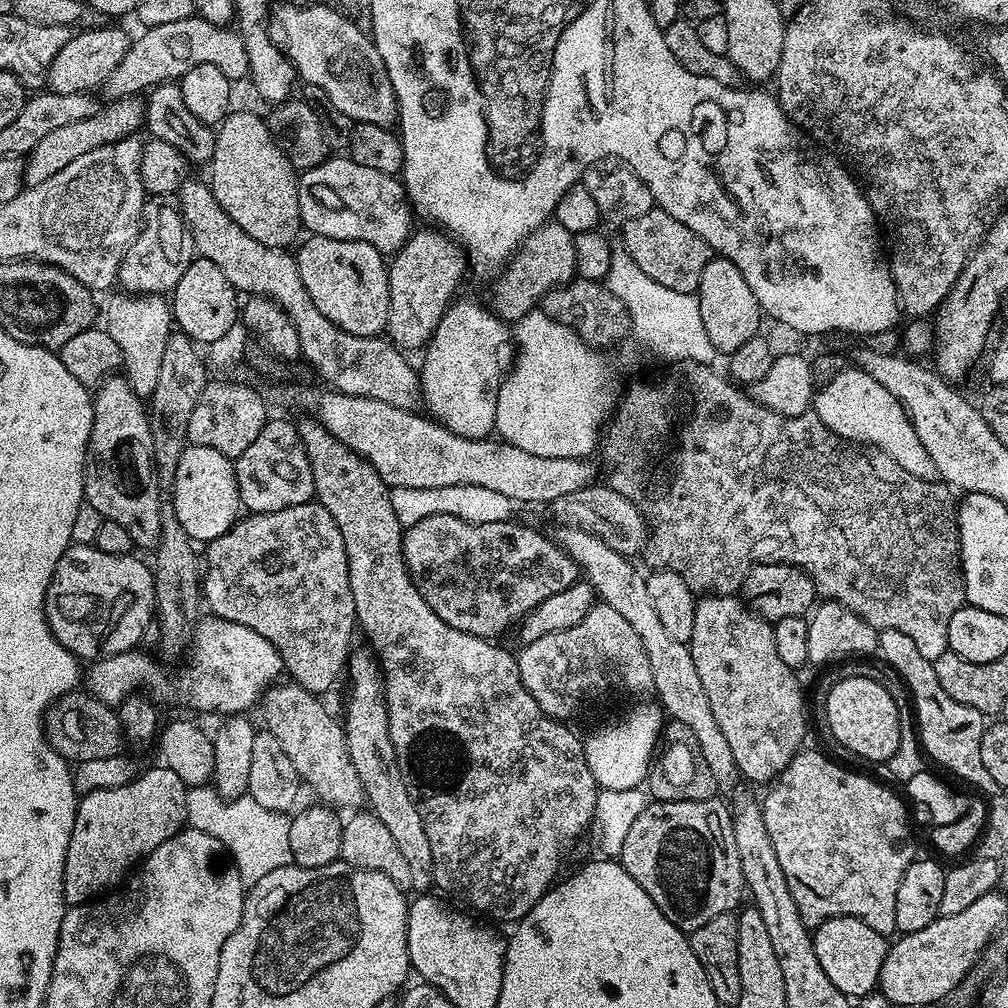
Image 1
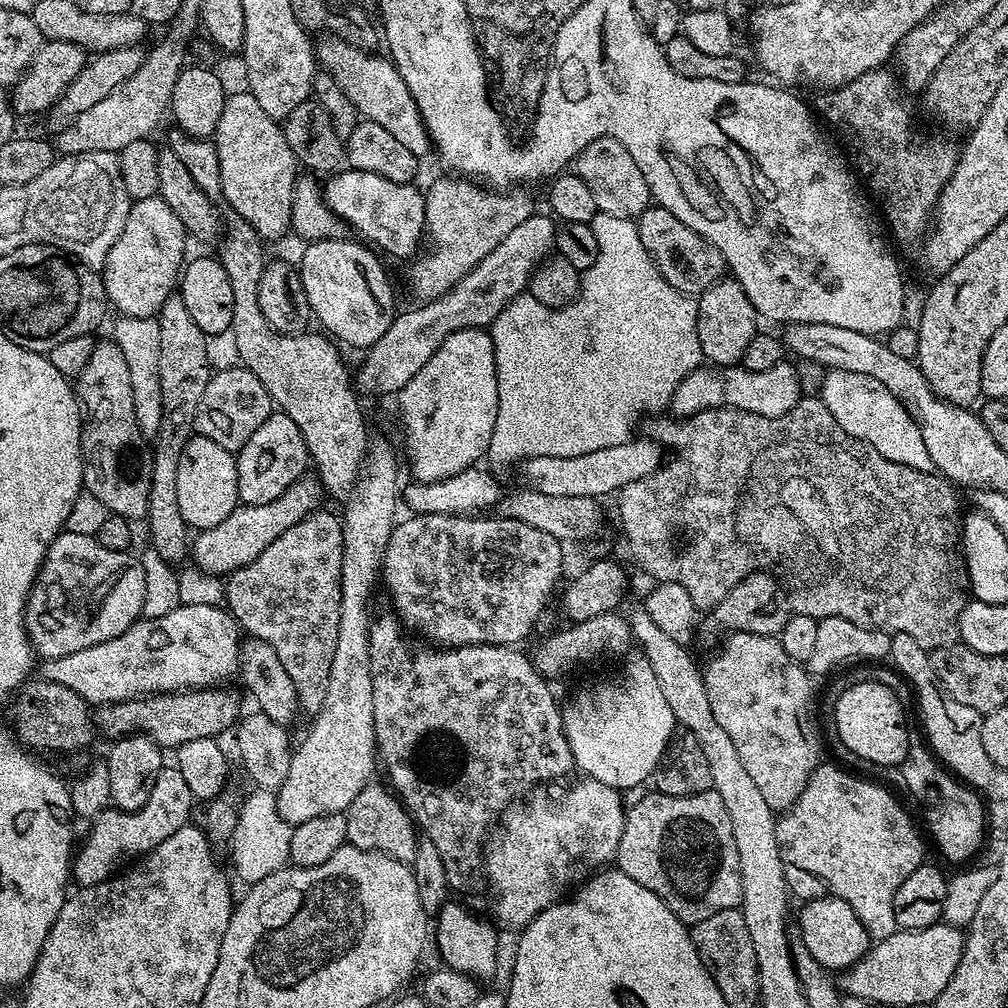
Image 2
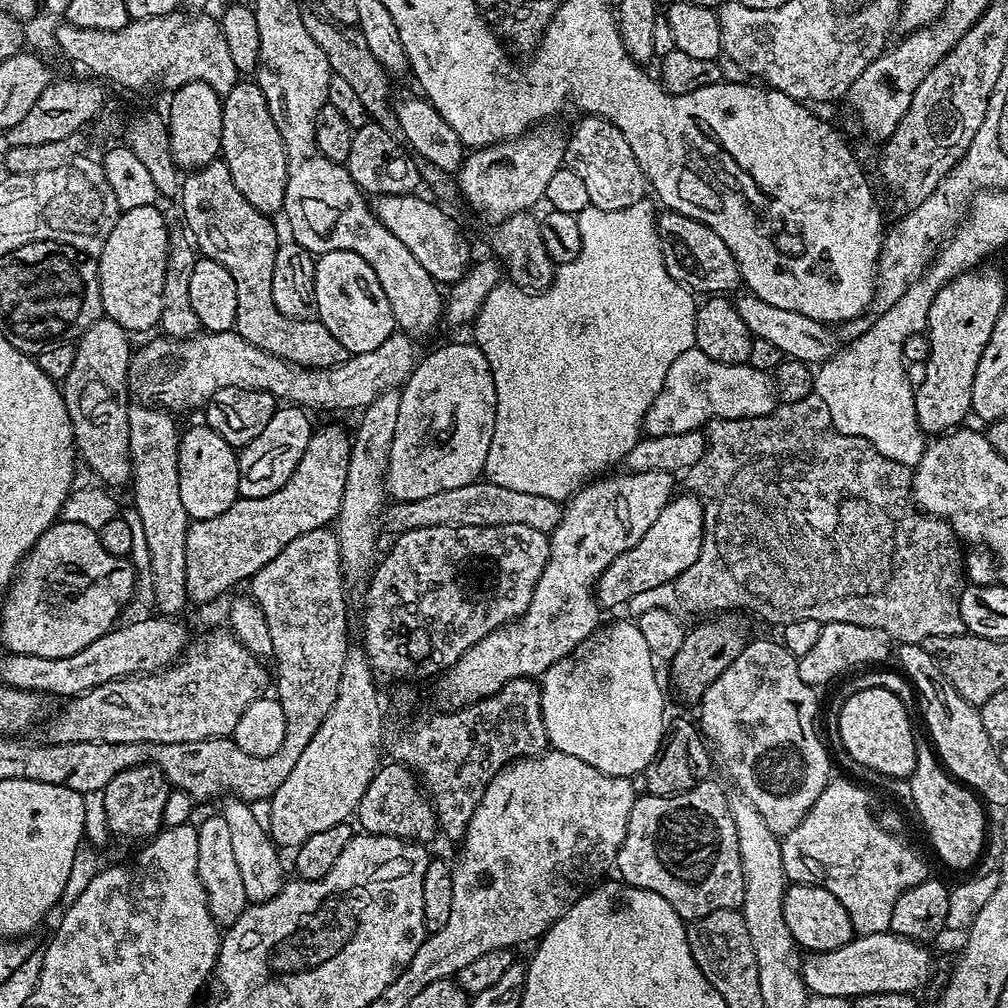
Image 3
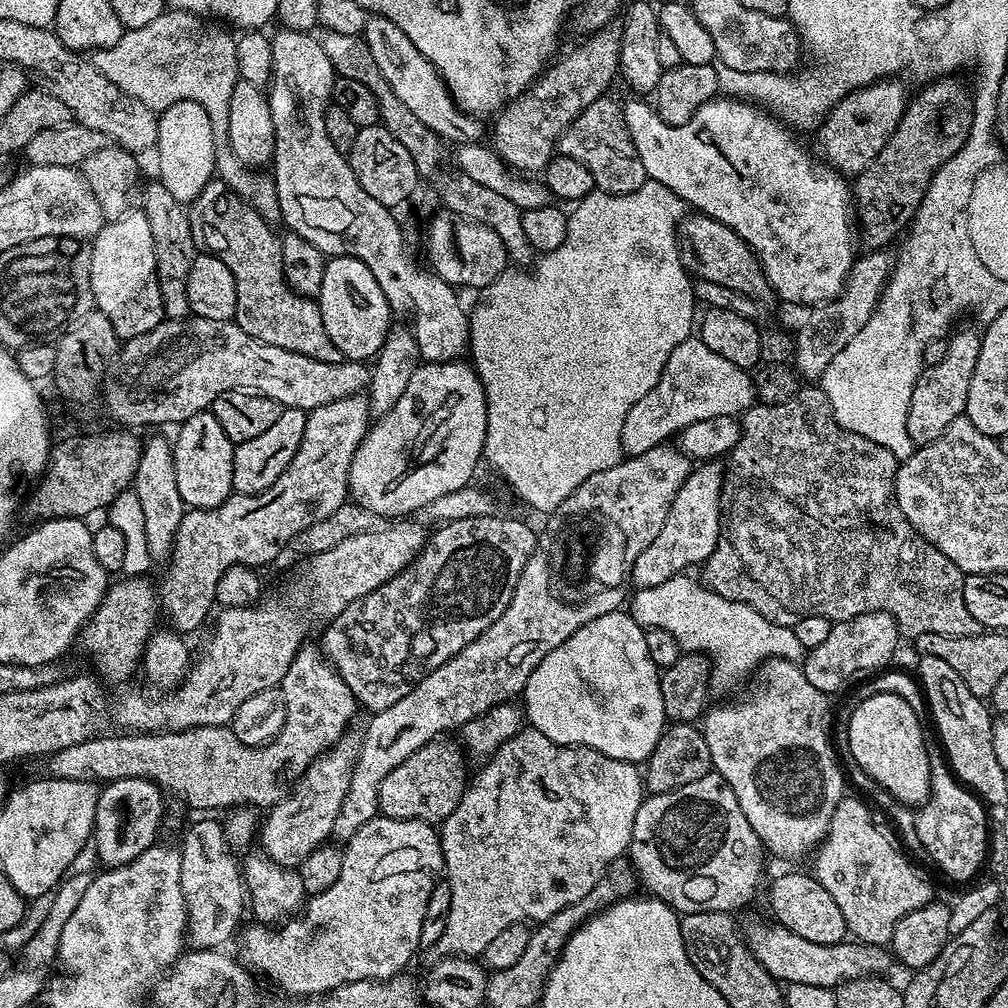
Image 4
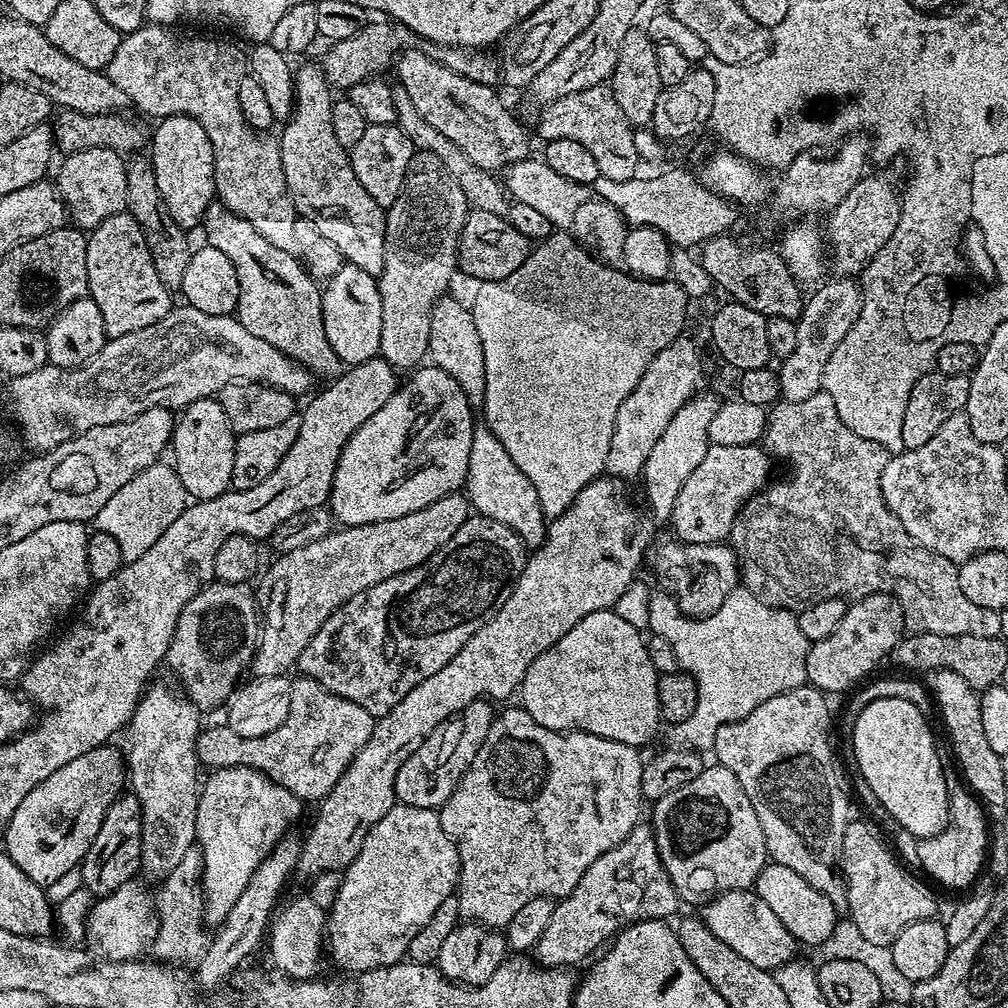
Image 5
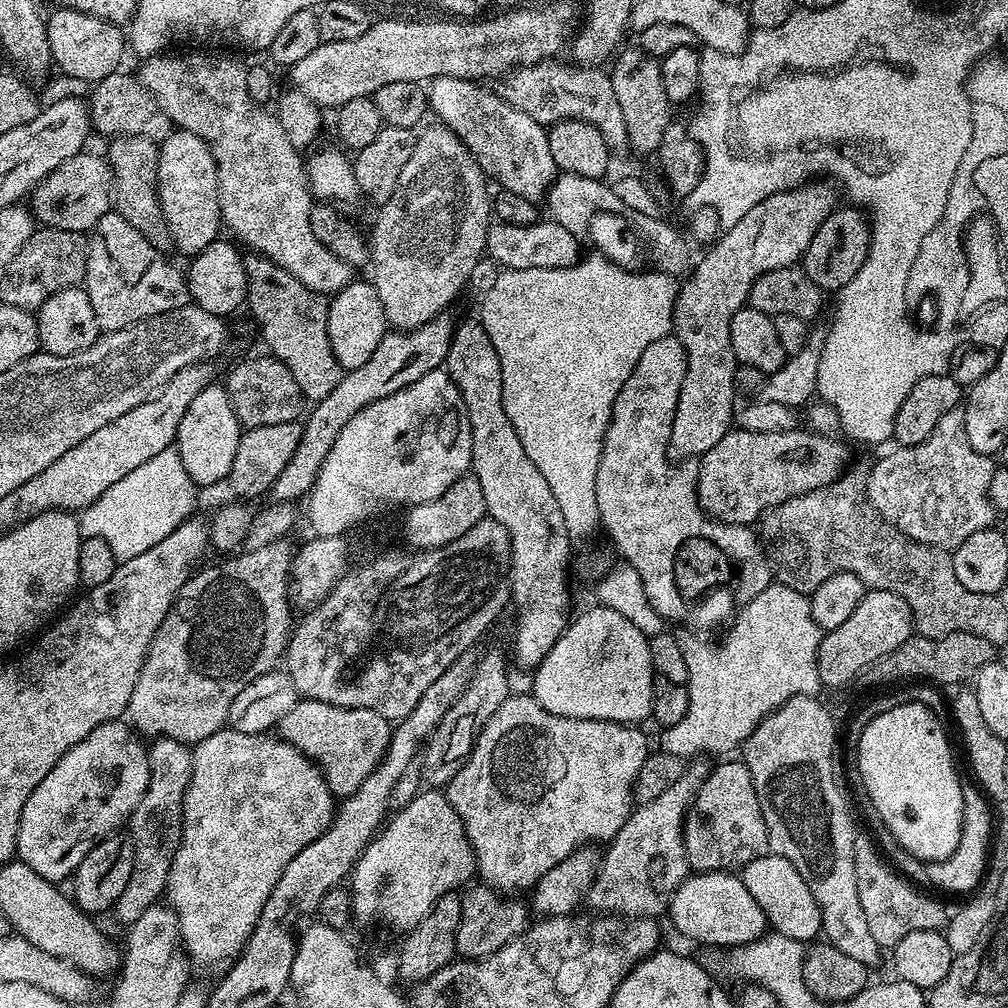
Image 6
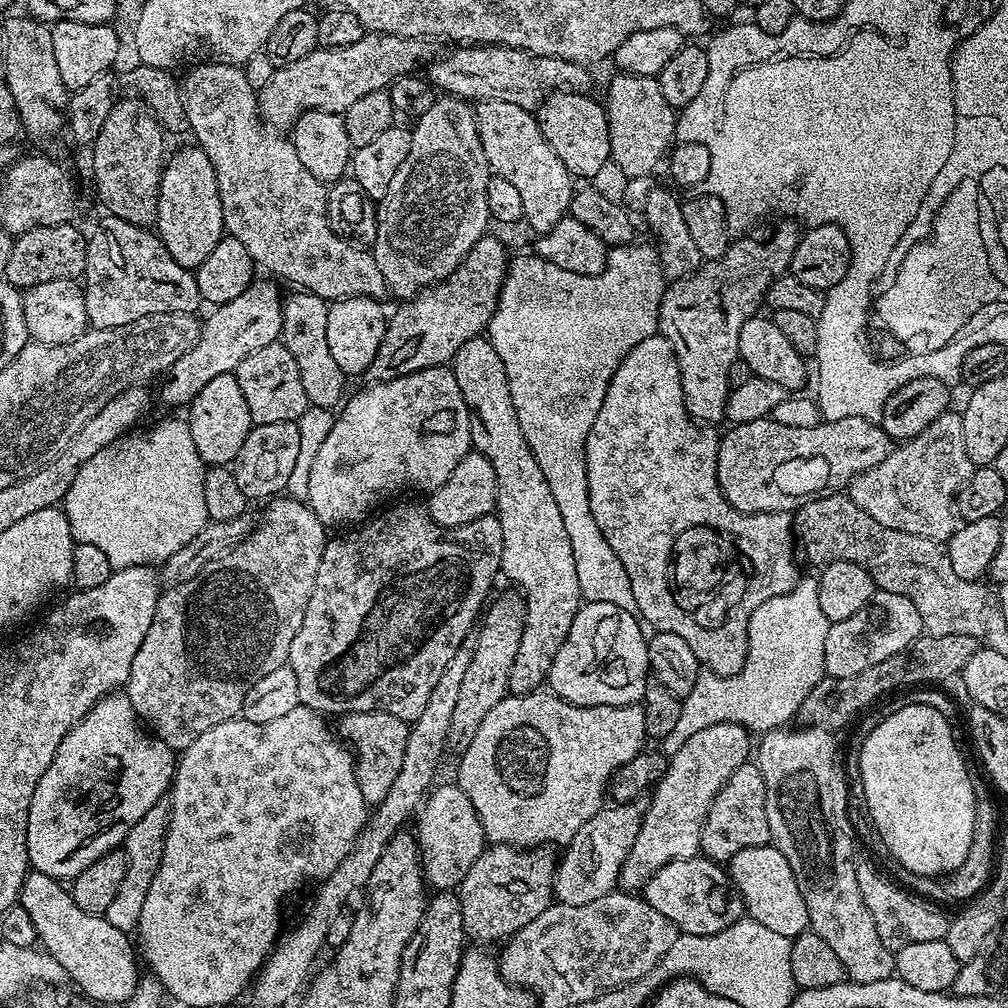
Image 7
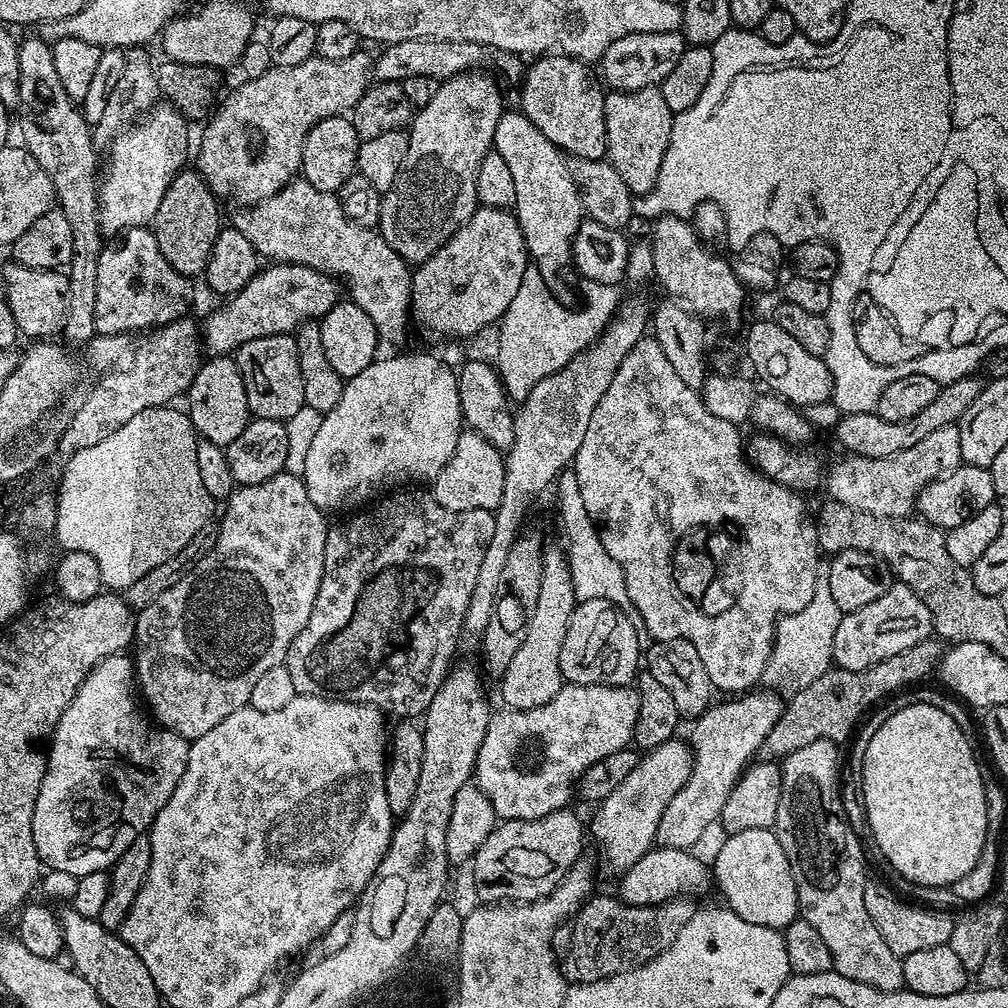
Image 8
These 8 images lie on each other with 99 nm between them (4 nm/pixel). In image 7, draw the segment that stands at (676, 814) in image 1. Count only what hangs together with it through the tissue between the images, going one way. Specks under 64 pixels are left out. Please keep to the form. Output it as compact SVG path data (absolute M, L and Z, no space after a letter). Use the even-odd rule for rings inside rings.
M746 762L730 774L726 786L718 790L714 802L704 819L704 829L700 839L700 852L709 860L727 862L738 850L746 846L762 846L771 841L770 826L766 818L766 782L762 778L760 765Z

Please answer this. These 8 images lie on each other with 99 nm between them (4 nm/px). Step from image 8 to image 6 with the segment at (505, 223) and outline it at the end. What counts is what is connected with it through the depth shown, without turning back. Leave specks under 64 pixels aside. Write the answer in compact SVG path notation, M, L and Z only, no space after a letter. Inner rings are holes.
M441 314L417 328L385 331L382 342L378 342L378 350L370 354L370 362L347 369L342 382L334 386L334 391L311 405L312 413L310 408L308 420L306 416L303 421L304 433L298 442L298 450L294 458L290 458L286 470L282 470L282 474L278 474L272 483L271 495L280 502L303 501L316 485L322 462L326 462L330 446L334 446L334 438L342 434L342 426L346 426L346 422L350 422L358 410L370 406L370 402L378 402L378 398L386 398L418 382L422 374L430 374L441 367L448 359L453 327L454 320L448 314Z

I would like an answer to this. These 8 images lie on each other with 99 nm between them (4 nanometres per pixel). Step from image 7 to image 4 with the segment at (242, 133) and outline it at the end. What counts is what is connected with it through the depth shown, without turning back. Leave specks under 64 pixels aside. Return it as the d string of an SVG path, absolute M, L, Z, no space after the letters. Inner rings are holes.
M166 10L154 22L147 26L129 28L118 42L109 48L97 48L91 53L90 59L94 67L118 90L130 94L130 98L138 98L142 106L150 106L152 111L159 114L164 112L174 102L190 100L198 102L206 114L210 114L210 122L214 130L214 142L216 143L216 171L215 175L226 182L236 194L246 201L251 208L258 210L262 219L269 222L280 220L280 203L278 202L278 190L276 181L267 171L248 168L234 154L234 150L228 145L228 115L230 114L230 94L234 94L236 81L240 79L238 74L238 54L236 53L236 36L227 27L213 22L211 19L195 16L193 12L181 12L179 10Z

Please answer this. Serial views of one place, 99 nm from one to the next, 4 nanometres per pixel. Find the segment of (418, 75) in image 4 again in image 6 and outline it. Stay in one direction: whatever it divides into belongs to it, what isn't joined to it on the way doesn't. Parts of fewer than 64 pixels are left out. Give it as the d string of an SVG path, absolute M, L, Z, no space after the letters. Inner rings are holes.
M438 77L427 89L431 115L468 147L485 174L496 172L503 191L539 201L539 196L541 199L547 193L558 175L545 125L534 122L534 118L522 114L522 110L514 110L514 106L498 98L491 87L484 87L488 86L474 80Z

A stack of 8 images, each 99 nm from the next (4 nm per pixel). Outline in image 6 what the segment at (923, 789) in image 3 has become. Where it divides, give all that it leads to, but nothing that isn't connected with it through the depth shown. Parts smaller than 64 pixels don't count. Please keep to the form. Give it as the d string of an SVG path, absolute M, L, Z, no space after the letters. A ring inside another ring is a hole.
M972 782L964 784L962 802L962 834L958 838L958 846L950 858L934 860L928 864L928 884L944 892L972 894L972 891L976 892L981 887L989 866L990 845L994 839L994 808L988 797Z

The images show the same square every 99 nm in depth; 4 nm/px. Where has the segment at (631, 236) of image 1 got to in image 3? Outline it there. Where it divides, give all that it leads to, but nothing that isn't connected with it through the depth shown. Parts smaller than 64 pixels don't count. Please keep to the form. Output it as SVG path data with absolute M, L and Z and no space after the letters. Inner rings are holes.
M664 210L659 213L656 229L660 235L664 271L669 281L696 294L732 294L737 291L736 287L741 287L738 262L734 254L730 254L730 246L726 246L726 242L722 242L710 226L694 218L686 218L686 214Z

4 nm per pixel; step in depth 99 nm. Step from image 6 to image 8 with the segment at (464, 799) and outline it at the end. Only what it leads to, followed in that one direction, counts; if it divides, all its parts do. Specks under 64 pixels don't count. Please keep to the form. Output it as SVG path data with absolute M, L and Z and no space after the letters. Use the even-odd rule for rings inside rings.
M565 683L563 688L546 702L546 706L534 706L534 710L503 710L497 711L492 720L488 723L486 738L482 738L482 746L478 750L476 759L476 770L474 773L474 783L476 787L483 790L486 798L490 798L490 806L494 806L497 817L501 821L505 820L537 820L551 812L563 812L569 807L568 804L574 800L574 789L577 787L581 774L594 762L602 762L610 754L618 750L629 747L633 743L634 724L638 722L638 698L635 687L632 686L610 686L609 684L569 684Z

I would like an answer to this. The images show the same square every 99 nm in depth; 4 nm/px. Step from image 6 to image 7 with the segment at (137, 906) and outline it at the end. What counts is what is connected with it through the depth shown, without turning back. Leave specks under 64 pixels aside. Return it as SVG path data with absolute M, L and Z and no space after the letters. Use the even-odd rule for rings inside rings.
M161 802L150 806L134 826L130 826L130 834L126 834L122 851L126 854L126 874L118 885L118 894L114 894L110 906L106 906L103 916L108 919L110 926L132 934L139 929L142 916L142 905L146 902L146 893L150 890L150 882L154 882L154 874L158 874L161 862L162 846L168 833L169 805Z

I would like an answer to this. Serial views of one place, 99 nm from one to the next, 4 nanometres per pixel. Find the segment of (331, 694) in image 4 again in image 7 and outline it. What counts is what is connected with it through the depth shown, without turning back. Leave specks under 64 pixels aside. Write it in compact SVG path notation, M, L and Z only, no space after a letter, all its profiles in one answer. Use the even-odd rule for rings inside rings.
M349 712L339 720L338 736L346 742L354 757L358 790L362 790L362 798L370 806L380 804L390 790L390 782L394 782L398 774L402 754L406 754L409 721L385 712Z

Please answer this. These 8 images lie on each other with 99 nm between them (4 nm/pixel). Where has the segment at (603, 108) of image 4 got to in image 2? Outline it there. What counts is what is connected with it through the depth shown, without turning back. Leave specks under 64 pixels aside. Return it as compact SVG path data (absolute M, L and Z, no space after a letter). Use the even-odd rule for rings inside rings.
M609 136L590 142L590 146L586 146L582 154L576 156L574 172L582 178L582 182L586 182L586 186L590 186L597 212L630 220L639 218L653 203L652 191L646 186L642 170L638 170L638 162L630 158L630 150L626 150L622 142Z

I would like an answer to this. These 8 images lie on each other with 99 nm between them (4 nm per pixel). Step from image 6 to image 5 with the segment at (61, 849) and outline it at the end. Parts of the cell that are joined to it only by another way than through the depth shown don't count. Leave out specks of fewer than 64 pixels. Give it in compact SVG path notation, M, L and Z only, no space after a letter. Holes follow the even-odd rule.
M112 746L95 748L74 762L66 762L62 770L54 770L46 782L38 782L18 810L10 818L8 829L2 834L3 851L36 884L46 886L55 882L66 870L80 867L106 810L119 798L126 788L126 760Z

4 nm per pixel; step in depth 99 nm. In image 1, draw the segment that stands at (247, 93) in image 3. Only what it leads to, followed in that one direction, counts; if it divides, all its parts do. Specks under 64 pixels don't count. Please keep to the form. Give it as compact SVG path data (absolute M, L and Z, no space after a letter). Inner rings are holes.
M229 111L215 129L214 154L210 161L210 183L218 206L266 246L287 249L288 243L302 232L298 210L297 169L270 134L268 121L256 112Z

